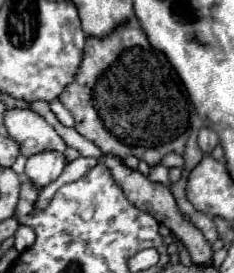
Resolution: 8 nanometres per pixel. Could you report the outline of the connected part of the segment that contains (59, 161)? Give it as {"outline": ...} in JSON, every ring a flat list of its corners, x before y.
{"outline":[[46,151,46,153,38,153,38,155,28,157,26,175,34,185,44,189,48,183,52,183,54,179,60,177,60,173,64,171,66,165,68,165,68,161,66,161,64,153]]}

